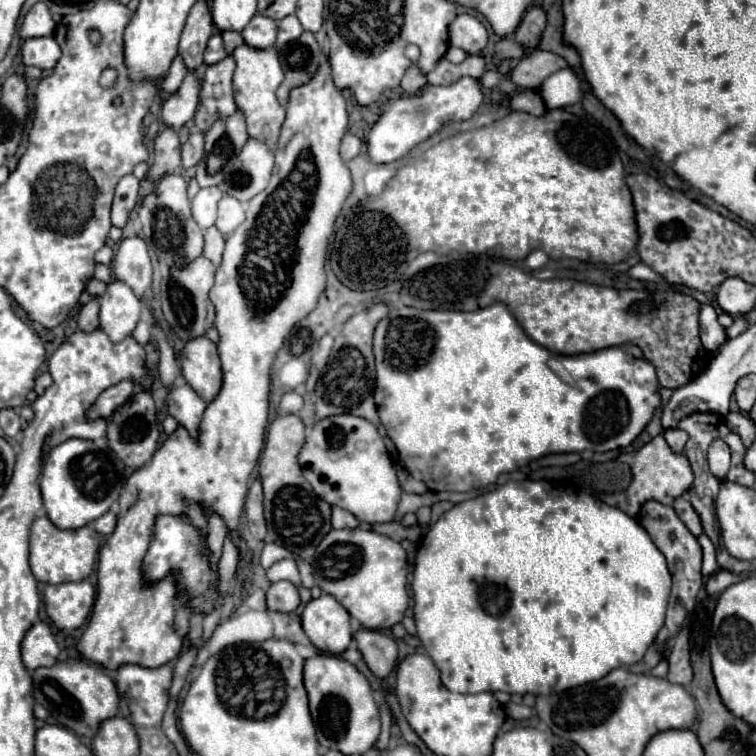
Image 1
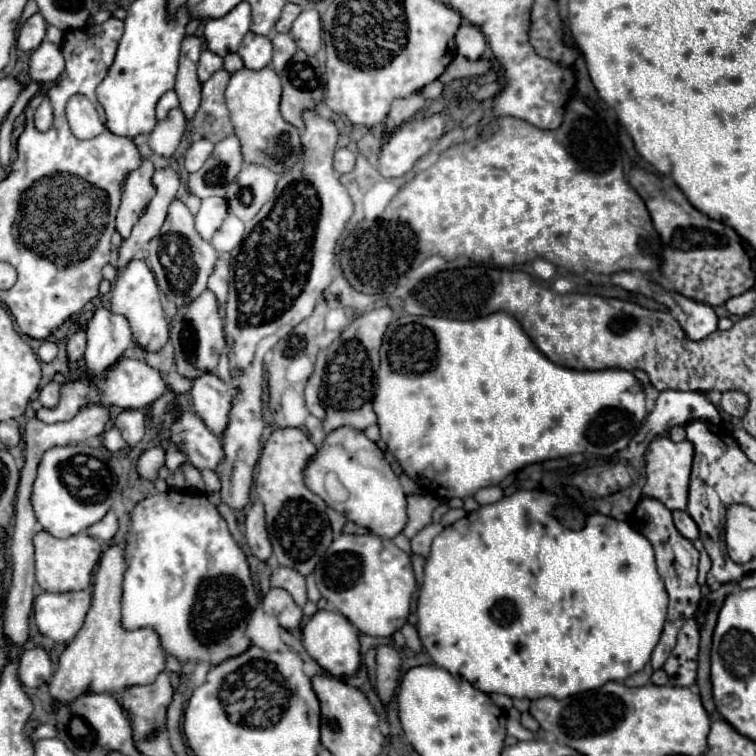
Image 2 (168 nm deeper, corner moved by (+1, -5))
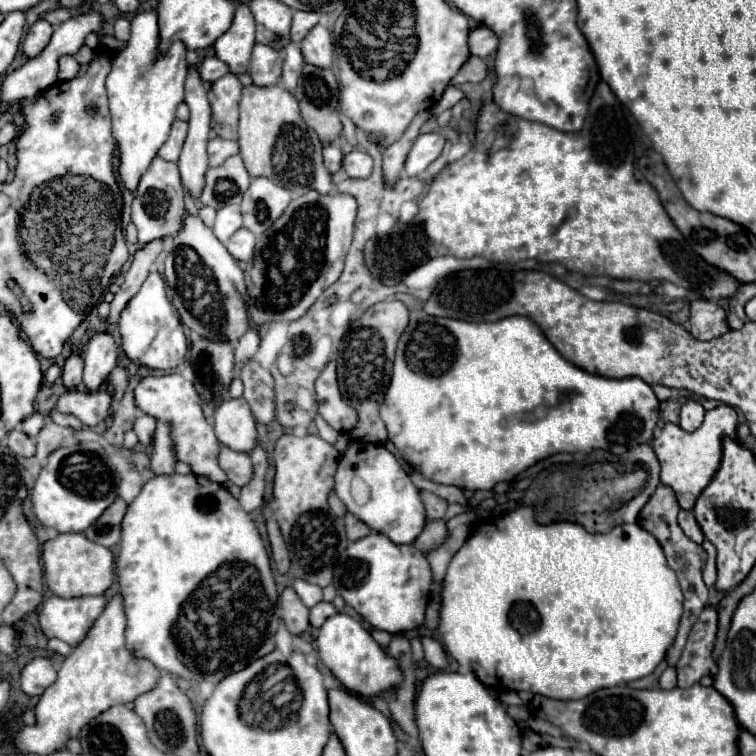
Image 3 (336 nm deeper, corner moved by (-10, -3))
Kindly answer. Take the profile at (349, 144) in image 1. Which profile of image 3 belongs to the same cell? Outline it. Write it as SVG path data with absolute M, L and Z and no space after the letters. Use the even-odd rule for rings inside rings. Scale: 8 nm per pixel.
M352 149L344 155L344 171L350 179L366 179L372 173L372 157L362 149Z

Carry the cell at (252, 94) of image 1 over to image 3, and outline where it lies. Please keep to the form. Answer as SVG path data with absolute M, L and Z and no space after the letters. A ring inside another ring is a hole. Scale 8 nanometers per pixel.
M250 85L242 89L240 101L240 157L248 175L268 177L278 185L284 185L294 197L300 193L308 193L308 189L316 189L318 193L332 193L332 175L328 173L322 161L322 143L318 135L308 129L304 119L300 117L298 101L292 93L274 87L256 87Z

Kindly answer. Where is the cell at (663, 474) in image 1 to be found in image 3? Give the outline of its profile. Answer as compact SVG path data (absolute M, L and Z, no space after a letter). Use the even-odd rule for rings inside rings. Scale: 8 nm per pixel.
M718 405L712 411L706 411L706 419L700 429L688 433L674 423L666 423L660 435L652 439L652 449L660 461L660 481L674 489L682 509L692 509L702 489L706 489L706 485L716 475L722 457L722 439L736 437L736 425L736 411L730 405Z

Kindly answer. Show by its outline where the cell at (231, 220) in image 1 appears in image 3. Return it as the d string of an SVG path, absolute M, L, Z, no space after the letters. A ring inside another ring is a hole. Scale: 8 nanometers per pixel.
M238 229L228 243L222 243L236 261L252 261L256 237L248 229Z

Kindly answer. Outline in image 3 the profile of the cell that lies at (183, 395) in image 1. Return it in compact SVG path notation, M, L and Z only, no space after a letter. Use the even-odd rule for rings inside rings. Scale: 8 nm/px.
M220 445L218 461L234 485L244 487L252 479L252 461L246 453L236 453L236 451Z

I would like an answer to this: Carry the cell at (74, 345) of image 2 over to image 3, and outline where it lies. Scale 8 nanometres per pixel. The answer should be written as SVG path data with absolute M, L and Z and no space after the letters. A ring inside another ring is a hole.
M72 355L66 359L64 363L64 369L62 369L62 383L66 389L76 389L82 381L82 367L84 367L84 361L82 361L82 355Z

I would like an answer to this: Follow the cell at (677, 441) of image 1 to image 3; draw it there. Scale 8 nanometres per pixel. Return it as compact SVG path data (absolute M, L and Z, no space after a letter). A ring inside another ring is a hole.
M688 399L680 409L680 427L684 431L696 431L704 421L704 407L694 399Z

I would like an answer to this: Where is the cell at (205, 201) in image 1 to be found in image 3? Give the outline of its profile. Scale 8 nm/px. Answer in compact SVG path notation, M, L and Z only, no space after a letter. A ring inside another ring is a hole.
M224 205L218 209L218 217L214 223L214 235L226 243L238 229L242 227L242 213L238 205Z

